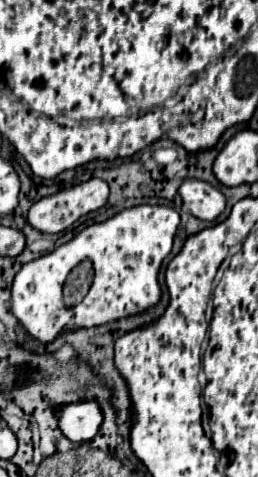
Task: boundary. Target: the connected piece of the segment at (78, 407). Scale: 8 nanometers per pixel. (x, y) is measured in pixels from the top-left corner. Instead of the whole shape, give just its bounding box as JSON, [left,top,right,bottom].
[52,398,104,442]

